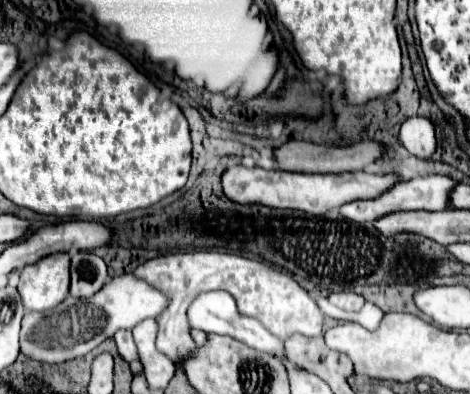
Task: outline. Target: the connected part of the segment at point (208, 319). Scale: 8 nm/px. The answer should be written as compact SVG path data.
M216 290L216 292L206 292L206 294L200 294L196 300L194 300L194 306L190 306L190 324L198 330L204 330L208 334L226 334L226 336L232 336L240 342L244 342L246 346L254 348L254 350L260 350L260 352L270 352L270 354L276 354L276 356L282 356L282 340L274 338L274 334L270 334L260 322L254 322L252 318L242 318L236 310L236 302L234 298L224 292L224 290Z

